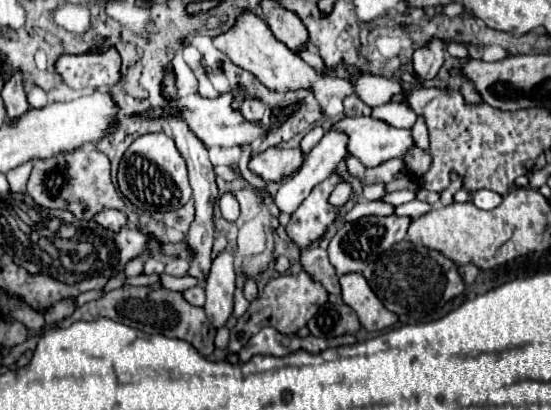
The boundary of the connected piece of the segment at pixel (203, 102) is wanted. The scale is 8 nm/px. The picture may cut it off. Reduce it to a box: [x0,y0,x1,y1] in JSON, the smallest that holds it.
[141,93,265,149]

